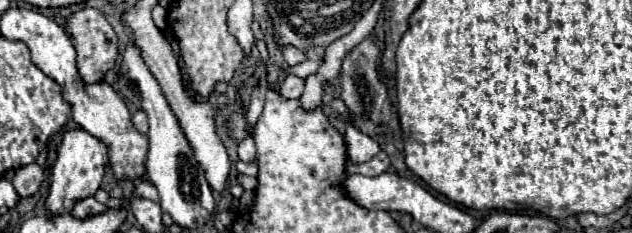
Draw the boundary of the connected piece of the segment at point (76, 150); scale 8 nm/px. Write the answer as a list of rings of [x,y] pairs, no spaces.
[[[81,128],[67,130],[63,134],[61,146],[57,148],[57,160],[51,170],[49,196],[45,200],[45,208],[51,212],[51,216],[69,214],[77,200],[93,196],[99,190],[105,168],[107,168],[107,146]]]

